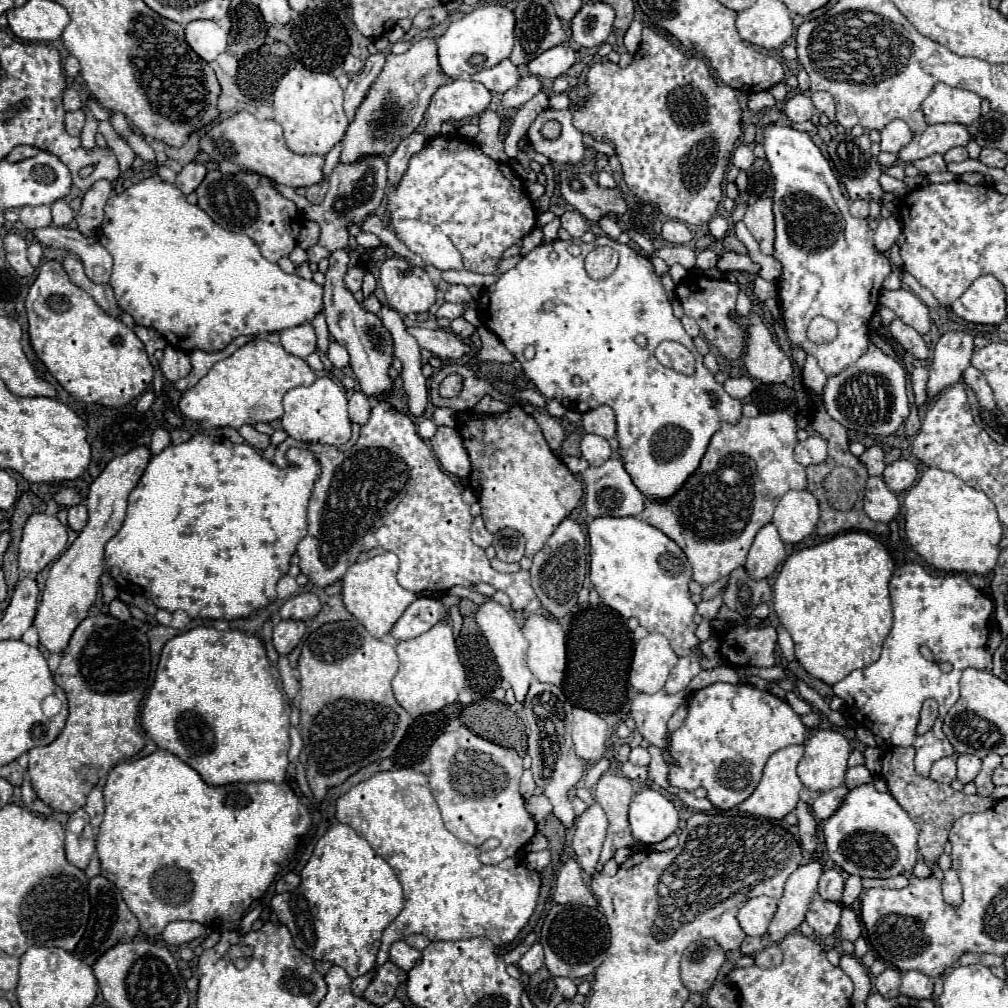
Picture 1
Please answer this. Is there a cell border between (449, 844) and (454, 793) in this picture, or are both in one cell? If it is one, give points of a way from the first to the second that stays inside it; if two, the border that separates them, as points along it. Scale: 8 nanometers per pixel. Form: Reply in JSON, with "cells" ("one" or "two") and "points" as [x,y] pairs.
{"cells":"two","points":[[429,782],[430,788],[432,788],[432,796],[434,796],[434,800],[438,803],[446,828],[456,838],[468,842],[472,846],[477,846]]}

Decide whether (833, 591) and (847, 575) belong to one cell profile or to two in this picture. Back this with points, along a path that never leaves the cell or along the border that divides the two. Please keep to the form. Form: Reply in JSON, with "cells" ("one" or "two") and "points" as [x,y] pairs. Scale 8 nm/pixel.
{"cells":"one","points":[[831,578]]}

